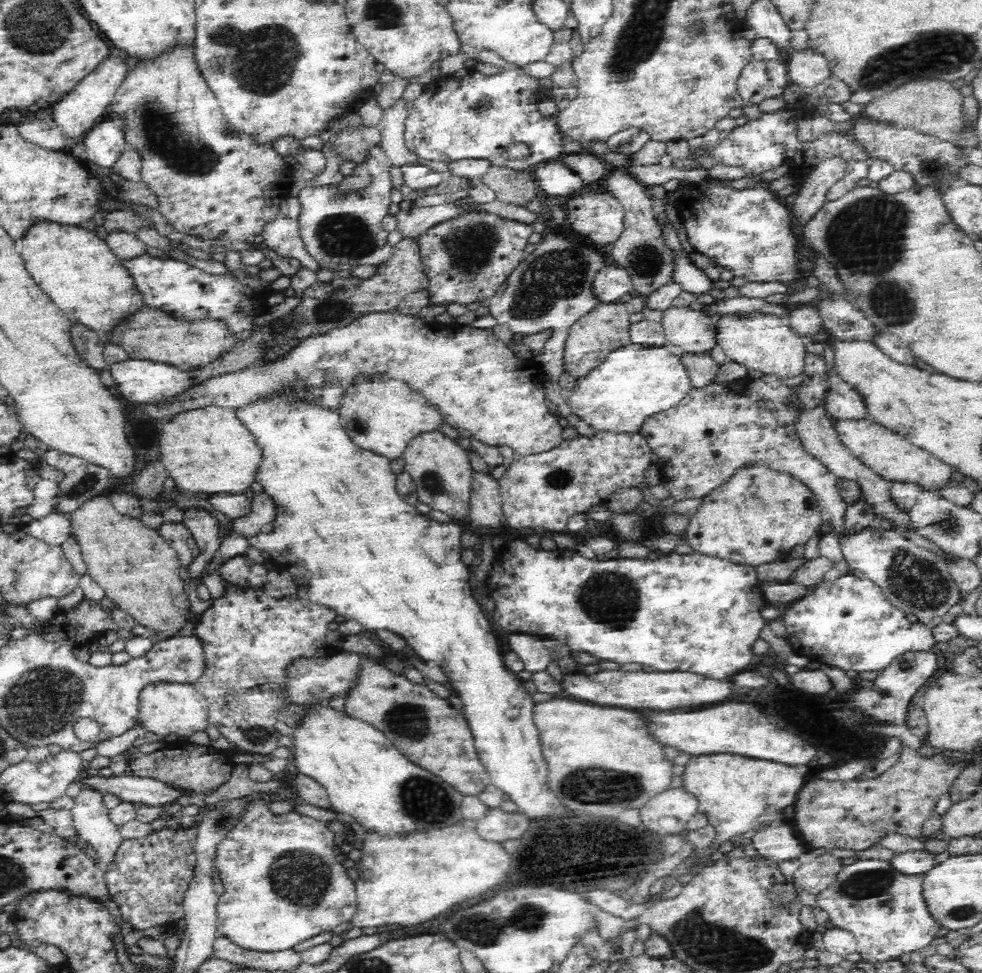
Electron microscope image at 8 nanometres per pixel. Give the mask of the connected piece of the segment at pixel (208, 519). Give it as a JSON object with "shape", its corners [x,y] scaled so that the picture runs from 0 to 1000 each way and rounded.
{"shape":[[[200,520],[184,525],[187,528],[187,540],[192,544],[203,563],[203,570],[190,582],[191,588],[185,589],[184,595],[187,603],[191,604],[196,600],[196,596],[198,594],[203,595],[212,583],[226,556],[224,556],[224,550],[222,550],[224,539],[219,530],[215,528],[215,525]]]}

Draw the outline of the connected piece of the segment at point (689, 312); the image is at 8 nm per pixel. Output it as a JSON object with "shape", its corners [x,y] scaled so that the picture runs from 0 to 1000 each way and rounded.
{"shape":[[[703,316],[674,320],[675,340],[679,354],[690,356],[698,364],[717,366],[727,360],[730,350],[728,331],[731,325],[719,325]]]}

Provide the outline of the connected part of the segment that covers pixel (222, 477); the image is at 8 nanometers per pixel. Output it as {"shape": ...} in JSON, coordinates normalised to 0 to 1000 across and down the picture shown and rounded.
{"shape":[[[222,416],[189,420],[189,423],[183,423],[173,434],[169,434],[163,446],[163,469],[171,490],[176,491],[179,502],[189,508],[249,508],[261,493],[261,483],[267,474],[264,458],[259,454],[256,444],[246,438],[246,434],[239,427],[239,420]]]}

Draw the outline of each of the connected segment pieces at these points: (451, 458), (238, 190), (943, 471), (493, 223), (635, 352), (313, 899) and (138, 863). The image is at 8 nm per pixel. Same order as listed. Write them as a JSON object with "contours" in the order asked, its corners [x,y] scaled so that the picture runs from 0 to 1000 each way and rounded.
{"contours":[[[[446,441],[429,444],[422,447],[410,465],[412,485],[419,488],[425,499],[426,513],[442,524],[448,524],[456,528],[460,534],[468,534],[476,530],[479,520],[479,508],[481,503],[481,479],[476,464],[466,457],[465,453],[454,448]]],[[[179,45],[163,58],[142,62],[116,97],[110,116],[124,124],[127,148],[143,159],[144,187],[161,202],[161,215],[187,239],[256,250],[268,232],[285,219],[286,208],[300,198],[302,187],[295,170],[275,147],[265,147],[255,137],[235,134],[226,108],[202,69],[197,45]]],[[[850,431],[850,443],[855,454],[867,467],[878,475],[880,480],[900,493],[908,495],[931,495],[942,505],[954,505],[957,499],[967,495],[970,481],[959,473],[954,473],[940,460],[929,456],[923,449],[912,446],[905,440],[888,433],[888,431]]],[[[493,217],[470,220],[430,238],[426,250],[429,255],[431,279],[437,288],[435,300],[439,312],[494,312],[507,300],[521,279],[532,270],[534,255],[538,253],[540,243],[541,230]]],[[[642,353],[620,362],[601,382],[590,386],[584,398],[575,401],[574,408],[580,423],[608,444],[650,446],[662,428],[689,416],[703,400],[703,390],[693,367],[683,364],[677,356]]],[[[268,818],[253,823],[245,830],[245,840],[231,853],[229,861],[223,863],[219,869],[219,876],[221,876],[219,892],[224,898],[224,904],[226,904],[229,915],[229,918],[223,922],[221,929],[221,959],[223,962],[228,963],[228,965],[234,967],[240,973],[248,975],[248,977],[288,978],[299,975],[305,968],[316,966],[316,964],[320,964],[328,958],[336,958],[348,948],[354,948],[364,934],[362,906],[355,901],[349,887],[346,888],[348,882],[340,879],[340,874],[344,872],[340,867],[340,861],[342,861],[340,855],[336,854],[333,848],[326,843],[321,843],[316,839],[309,839],[300,834],[293,835],[293,837],[279,837],[273,829],[273,821]]],[[[171,850],[157,854],[141,863],[125,863],[114,888],[107,895],[107,905],[110,908],[113,925],[123,937],[123,941],[134,949],[138,955],[147,956],[156,952],[174,953],[176,947],[186,943],[186,921],[196,901],[199,899],[198,867],[201,861],[201,850],[173,853]]]]}

